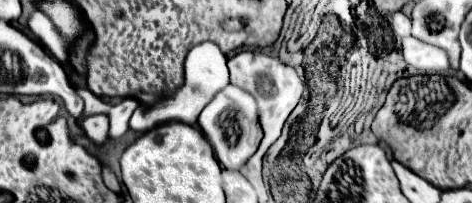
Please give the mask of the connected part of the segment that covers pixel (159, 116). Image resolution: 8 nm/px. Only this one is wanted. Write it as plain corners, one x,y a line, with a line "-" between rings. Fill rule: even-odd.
199,43
195,45
185,61
185,85
167,101
157,103
155,107
147,109
147,107
139,107
133,117
131,117
131,129
133,131
147,131
159,123
167,123
167,121
181,121
187,125
195,125
199,113
203,111
203,107
215,97
217,91
221,91
227,83
229,83
229,71
227,71
227,57
219,51
219,47
215,43

